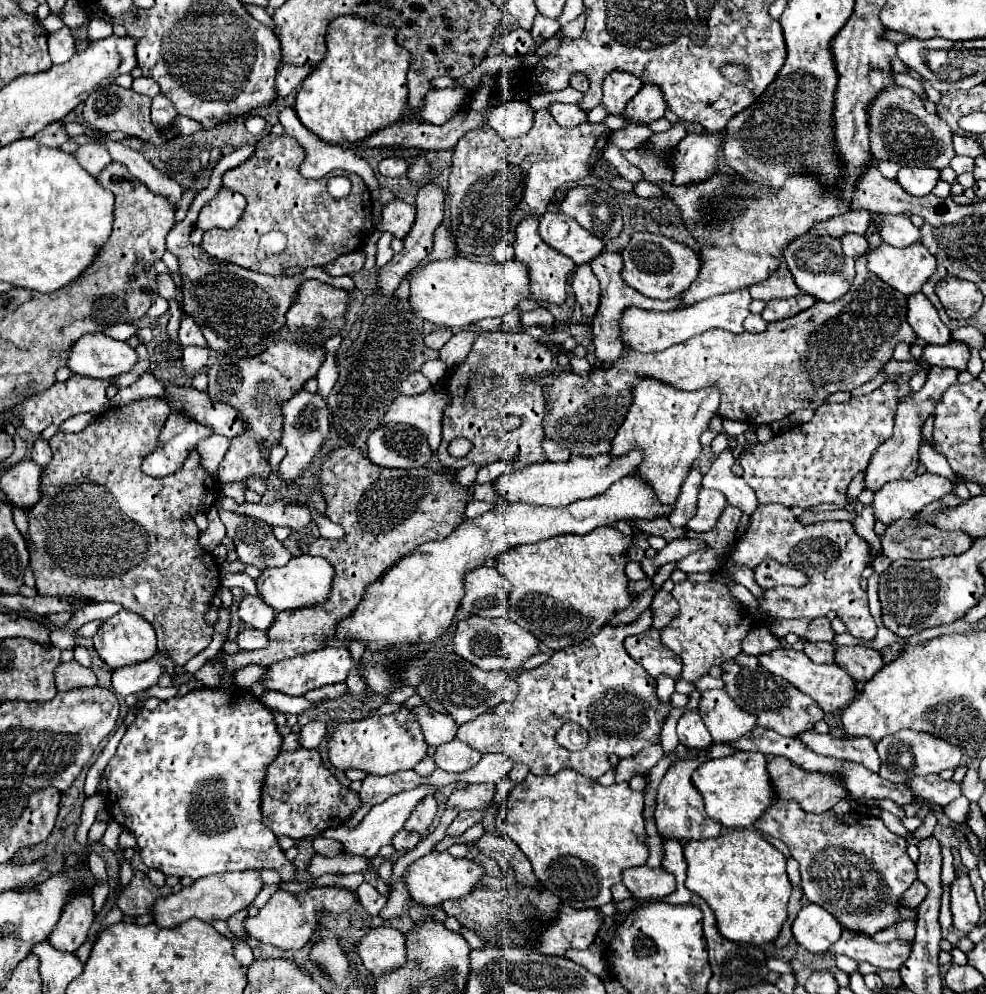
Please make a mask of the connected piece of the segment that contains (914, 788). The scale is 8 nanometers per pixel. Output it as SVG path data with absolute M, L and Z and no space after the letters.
M940 775L916 777L910 779L906 785L914 797L912 803L930 803L944 807L960 797L960 785L956 785L954 781L944 781L940 779Z

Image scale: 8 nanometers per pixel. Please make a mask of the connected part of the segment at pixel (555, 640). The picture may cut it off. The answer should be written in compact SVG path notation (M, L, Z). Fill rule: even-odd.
M596 527L588 535L558 535L532 545L518 545L500 555L496 561L496 569L512 583L512 591L508 593L508 617L520 627L532 631L546 649L560 651L568 645L582 643L584 639L596 635L612 617L616 609L628 607L634 597L626 593L628 577L624 573L626 555L622 555L628 547L632 547L632 539L622 535L614 527Z

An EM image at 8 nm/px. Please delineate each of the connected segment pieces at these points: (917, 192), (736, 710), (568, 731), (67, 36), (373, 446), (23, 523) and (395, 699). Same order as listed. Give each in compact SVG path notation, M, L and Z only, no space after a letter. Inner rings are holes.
M904 167L898 171L896 181L904 187L906 193L914 197L924 197L934 189L938 181L938 171L932 171L930 167Z
M724 689L702 691L698 713L702 715L714 743L740 739L756 727L756 715L740 709Z
M569 722L562 726L556 734L556 741L568 751L580 751L588 743L588 733L576 722Z
M62 27L48 35L48 49L50 49L50 59L54 65L64 63L76 53L76 39L72 37L68 27Z
M380 425L368 435L368 459L380 467L412 469L430 461L432 451L416 427Z
M13 507L13 519L16 524L16 527L22 533L24 538L27 538L28 534L28 520L25 515L25 510L19 507Z
M400 687L398 691L394 691L390 697L388 697L388 701L390 703L404 703L408 697L412 697L416 693L416 687Z

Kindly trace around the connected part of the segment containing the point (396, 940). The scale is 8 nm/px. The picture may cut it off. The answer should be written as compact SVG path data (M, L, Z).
M388 925L372 927L358 941L356 953L362 961L362 965L374 977L378 977L384 971L392 971L392 969L404 965L404 961L406 961L404 935L398 929L392 929Z

